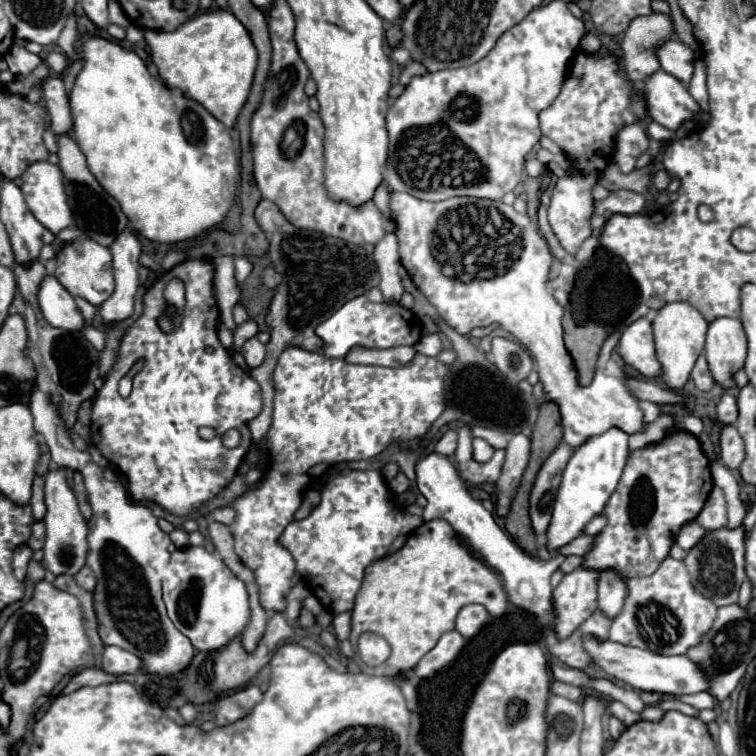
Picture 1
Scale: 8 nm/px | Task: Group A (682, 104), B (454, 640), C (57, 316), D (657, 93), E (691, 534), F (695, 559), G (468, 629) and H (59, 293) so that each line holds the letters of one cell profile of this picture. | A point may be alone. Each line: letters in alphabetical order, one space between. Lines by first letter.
A D
B
C H
E
F
G

